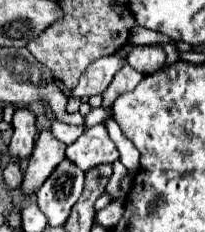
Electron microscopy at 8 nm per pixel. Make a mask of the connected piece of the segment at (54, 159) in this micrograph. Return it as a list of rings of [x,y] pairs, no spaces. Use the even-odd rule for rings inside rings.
[[[41,131],[35,149],[31,153],[29,165],[23,171],[21,191],[25,197],[37,193],[37,189],[47,181],[55,167],[65,159],[65,145],[57,141],[49,131]]]

